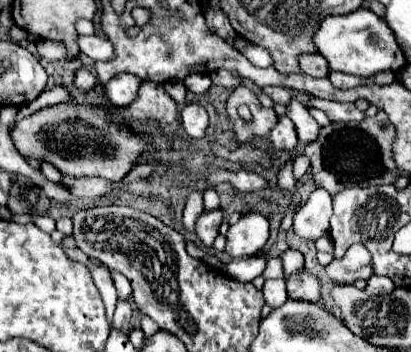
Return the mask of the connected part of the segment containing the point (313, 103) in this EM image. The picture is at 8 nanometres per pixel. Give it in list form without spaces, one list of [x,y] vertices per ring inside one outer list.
[[[308,95],[308,107],[324,111],[330,121],[362,121],[366,115],[364,111],[358,111],[354,103],[336,103],[336,101],[324,101]]]

